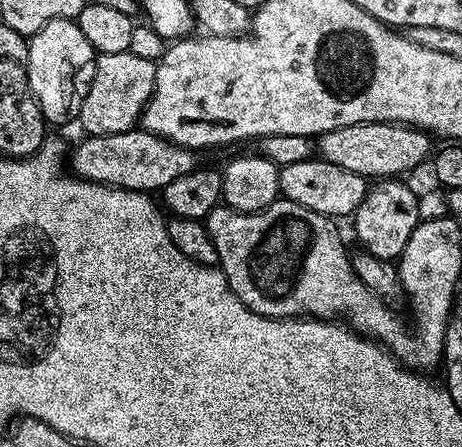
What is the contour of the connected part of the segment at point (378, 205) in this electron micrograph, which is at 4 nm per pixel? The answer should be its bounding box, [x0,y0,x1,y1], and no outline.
[353,178,419,261]

